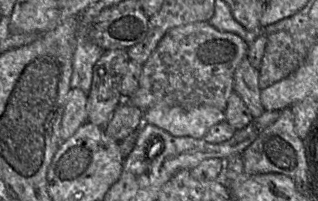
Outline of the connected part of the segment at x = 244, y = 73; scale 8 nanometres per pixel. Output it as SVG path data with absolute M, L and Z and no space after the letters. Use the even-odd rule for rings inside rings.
M245 56L234 72L233 91L242 98L253 118L261 116L264 112L258 79L259 71L252 67Z

